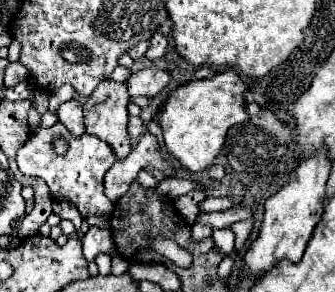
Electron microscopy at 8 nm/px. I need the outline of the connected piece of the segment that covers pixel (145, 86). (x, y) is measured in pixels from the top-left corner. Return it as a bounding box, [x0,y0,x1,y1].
[127,68,169,98]

